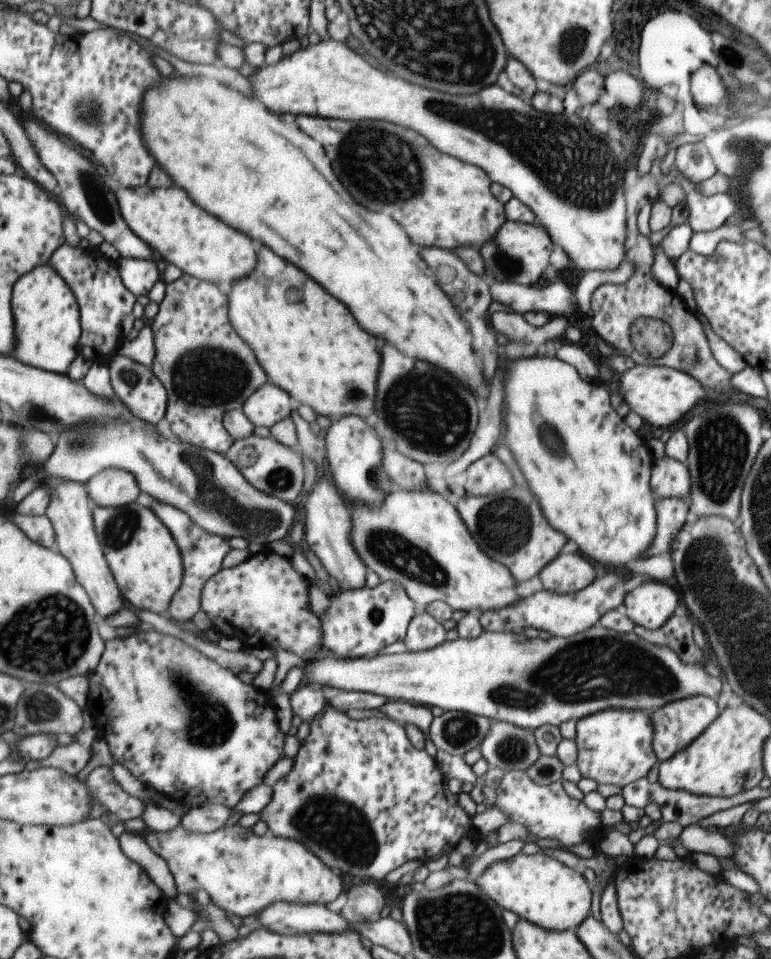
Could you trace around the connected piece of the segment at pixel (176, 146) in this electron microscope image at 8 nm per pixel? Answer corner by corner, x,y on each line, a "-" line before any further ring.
202,74
166,80
166,88
150,92
146,108
150,108
146,112
146,140
150,140
150,150
176,176
178,184
190,188
190,196
202,208
210,208
210,212
222,216
234,228
242,228
242,232
250,232
250,236
270,244
286,260
296,260
310,276
322,280
334,296
346,300
358,324
372,336
386,340
410,358
450,372
474,396
488,398
490,382
484,378
478,354
472,348
472,332
456,312
452,300
438,288
434,272
420,258
420,248
412,244
390,216
366,210
354,202
338,178
332,158
318,140
306,136
300,126
284,124
282,116
270,112
260,100

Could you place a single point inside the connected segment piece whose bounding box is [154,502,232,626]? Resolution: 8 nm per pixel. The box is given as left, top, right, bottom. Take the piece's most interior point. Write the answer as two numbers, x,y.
204,552

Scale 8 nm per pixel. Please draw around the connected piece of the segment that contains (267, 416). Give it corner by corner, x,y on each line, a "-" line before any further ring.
269,382
254,393
243,409
256,426
271,429
292,416
292,397
285,388

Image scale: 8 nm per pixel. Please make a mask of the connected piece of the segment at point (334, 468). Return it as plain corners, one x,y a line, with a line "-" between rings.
348,414
344,418
335,419
332,424
326,436
327,467
330,469
332,480
340,490
344,490
348,503
354,500
364,500
372,508
378,508
384,502
385,494
399,489
382,463
385,459
385,451
380,437
372,425
360,416

